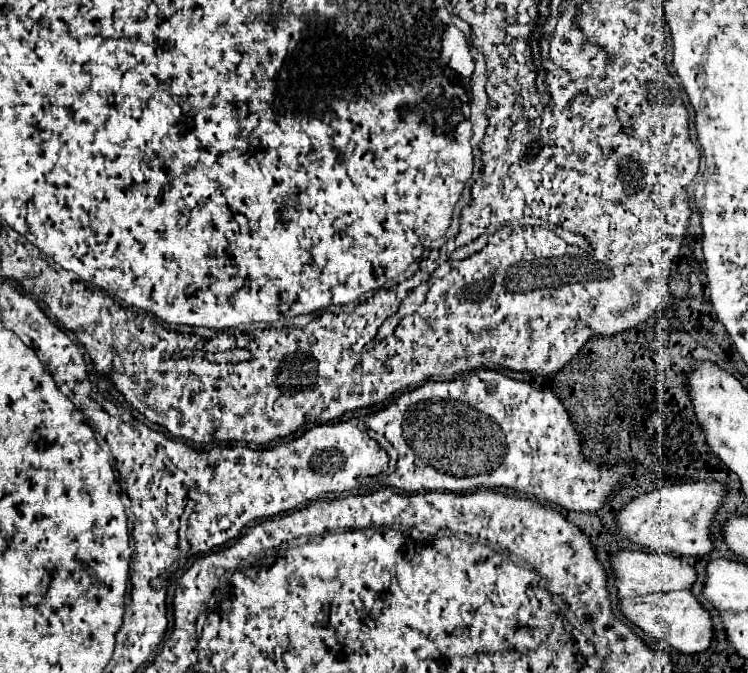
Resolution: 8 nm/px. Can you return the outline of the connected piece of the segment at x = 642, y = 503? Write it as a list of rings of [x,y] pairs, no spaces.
[[[689,482],[663,486],[659,490],[639,494],[627,500],[615,514],[615,526],[619,536],[633,544],[651,548],[655,552],[703,556],[713,550],[709,538],[709,524],[715,510],[721,506],[725,484],[721,482]]]

